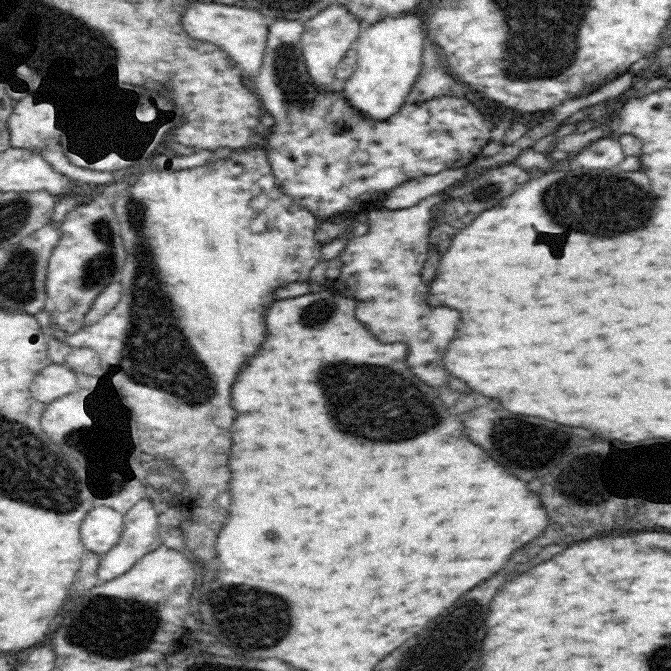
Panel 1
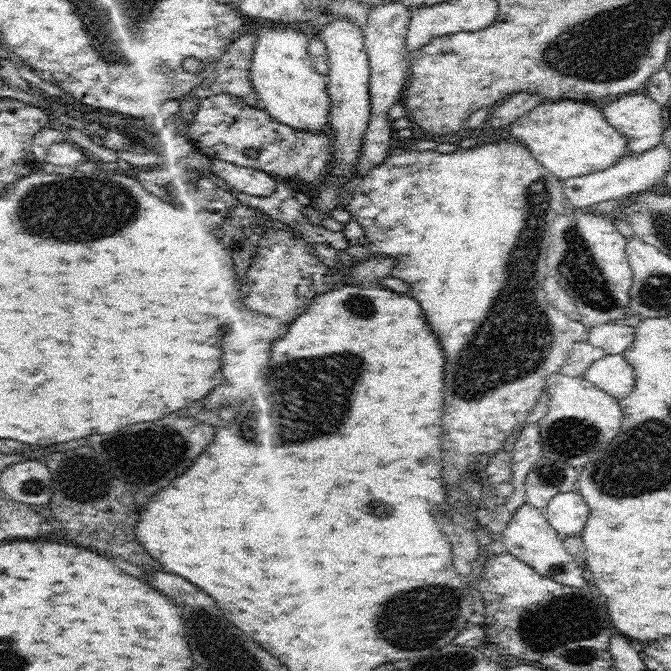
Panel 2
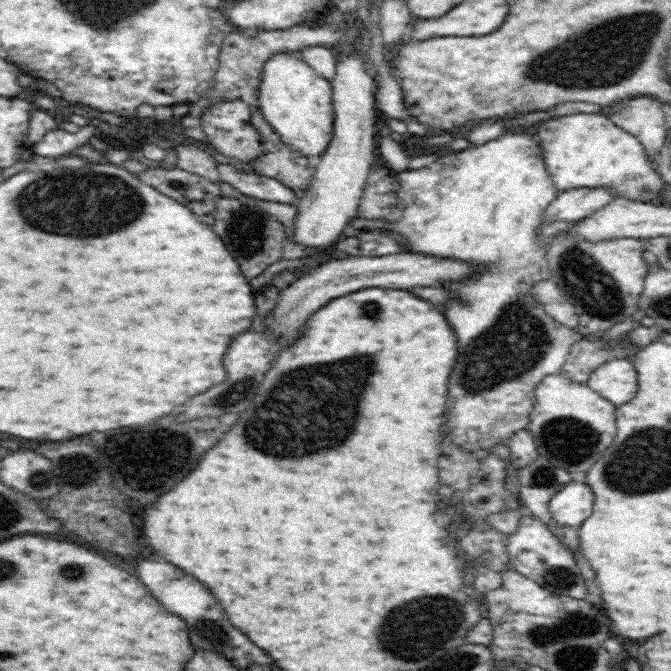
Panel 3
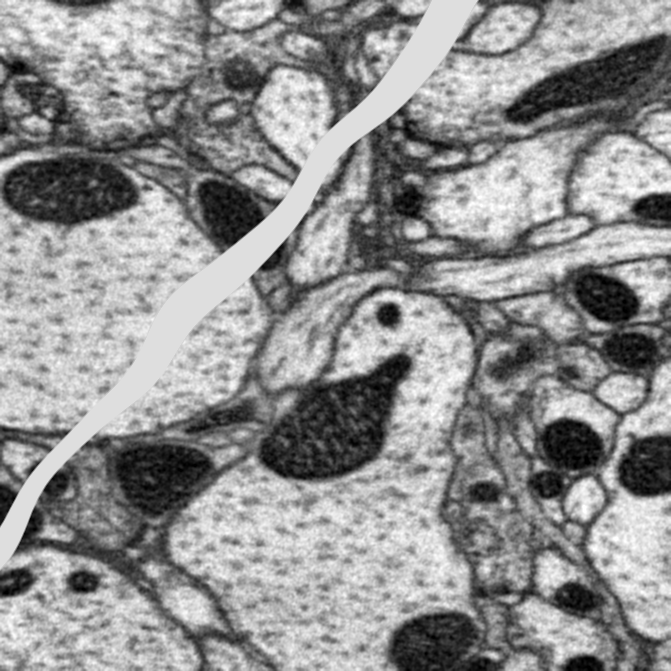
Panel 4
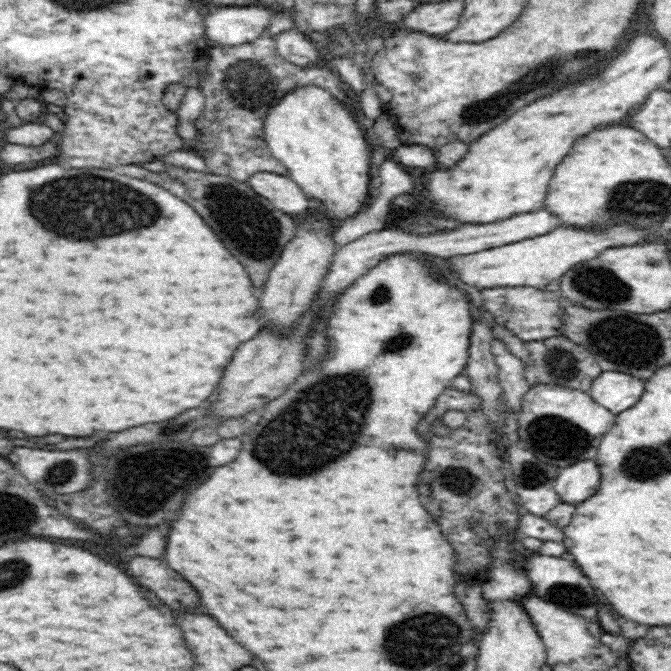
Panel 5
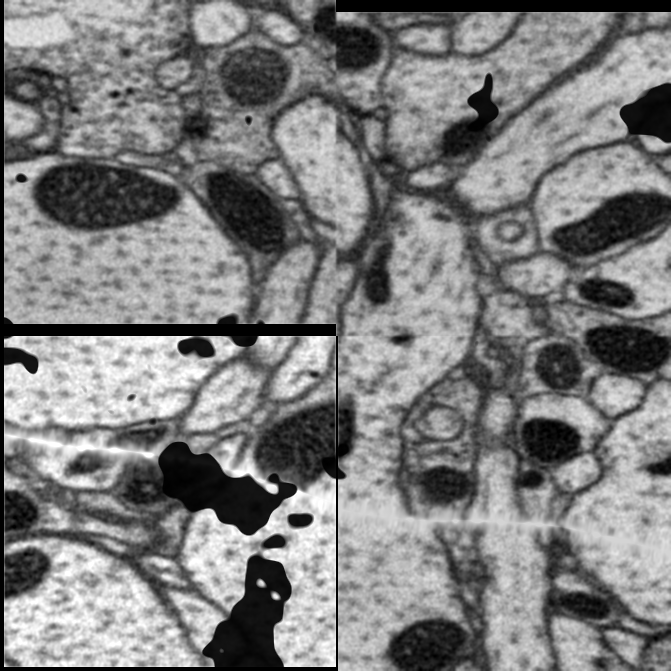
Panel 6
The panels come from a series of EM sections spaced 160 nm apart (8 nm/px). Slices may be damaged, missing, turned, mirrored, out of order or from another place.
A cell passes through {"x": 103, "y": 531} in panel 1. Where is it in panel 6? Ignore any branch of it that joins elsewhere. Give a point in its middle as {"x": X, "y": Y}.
{"x": 584, "y": 469}

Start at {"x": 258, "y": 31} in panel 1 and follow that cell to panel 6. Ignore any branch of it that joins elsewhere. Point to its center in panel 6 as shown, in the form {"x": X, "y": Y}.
{"x": 484, "y": 28}

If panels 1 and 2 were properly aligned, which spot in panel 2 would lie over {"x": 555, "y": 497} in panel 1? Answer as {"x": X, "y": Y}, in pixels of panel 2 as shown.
{"x": 117, "y": 502}

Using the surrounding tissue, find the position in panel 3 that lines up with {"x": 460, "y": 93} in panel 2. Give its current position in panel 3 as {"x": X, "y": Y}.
{"x": 462, "y": 98}

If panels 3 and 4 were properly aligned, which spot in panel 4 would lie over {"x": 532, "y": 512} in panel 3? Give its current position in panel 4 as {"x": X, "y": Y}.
{"x": 543, "y": 522}

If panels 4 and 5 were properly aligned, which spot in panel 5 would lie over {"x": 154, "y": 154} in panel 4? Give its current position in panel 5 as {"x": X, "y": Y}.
{"x": 168, "y": 166}

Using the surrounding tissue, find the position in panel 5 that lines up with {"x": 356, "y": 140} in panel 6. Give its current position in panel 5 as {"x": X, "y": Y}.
{"x": 361, "y": 130}

